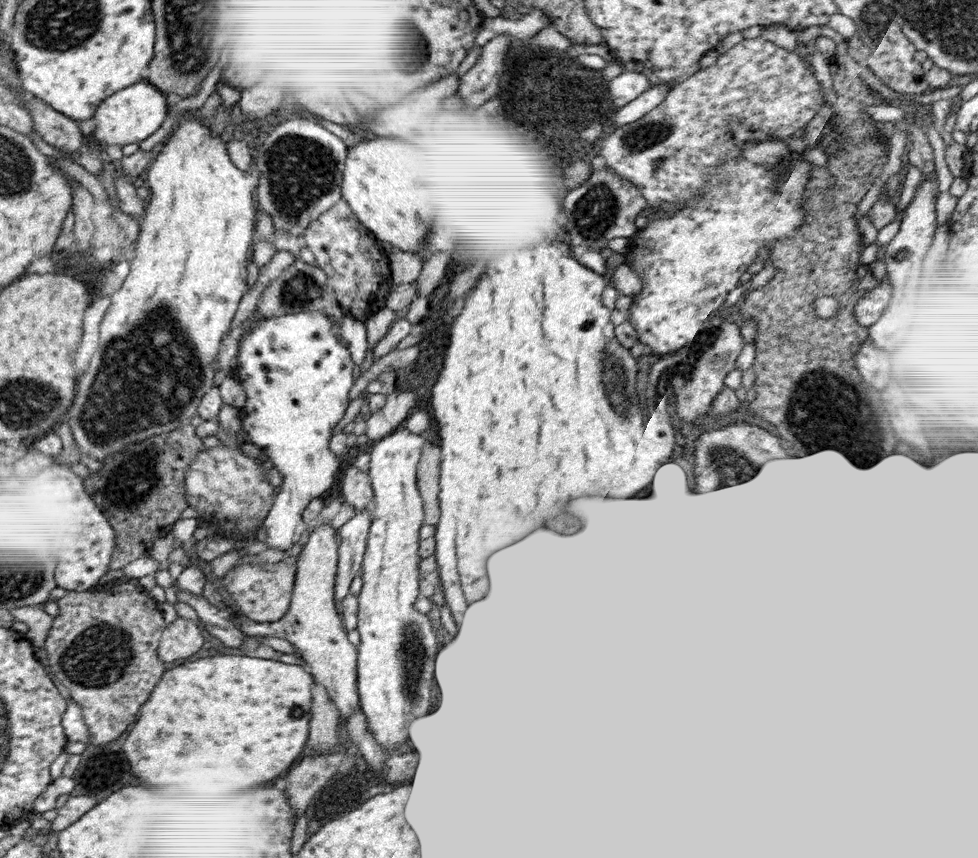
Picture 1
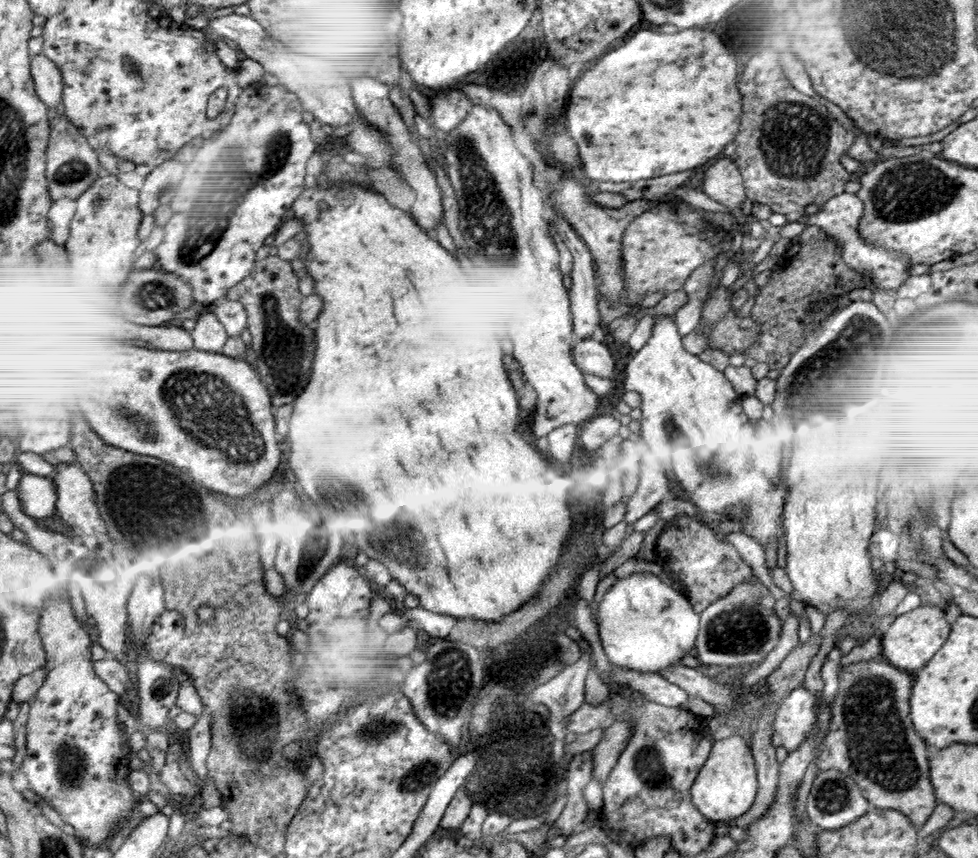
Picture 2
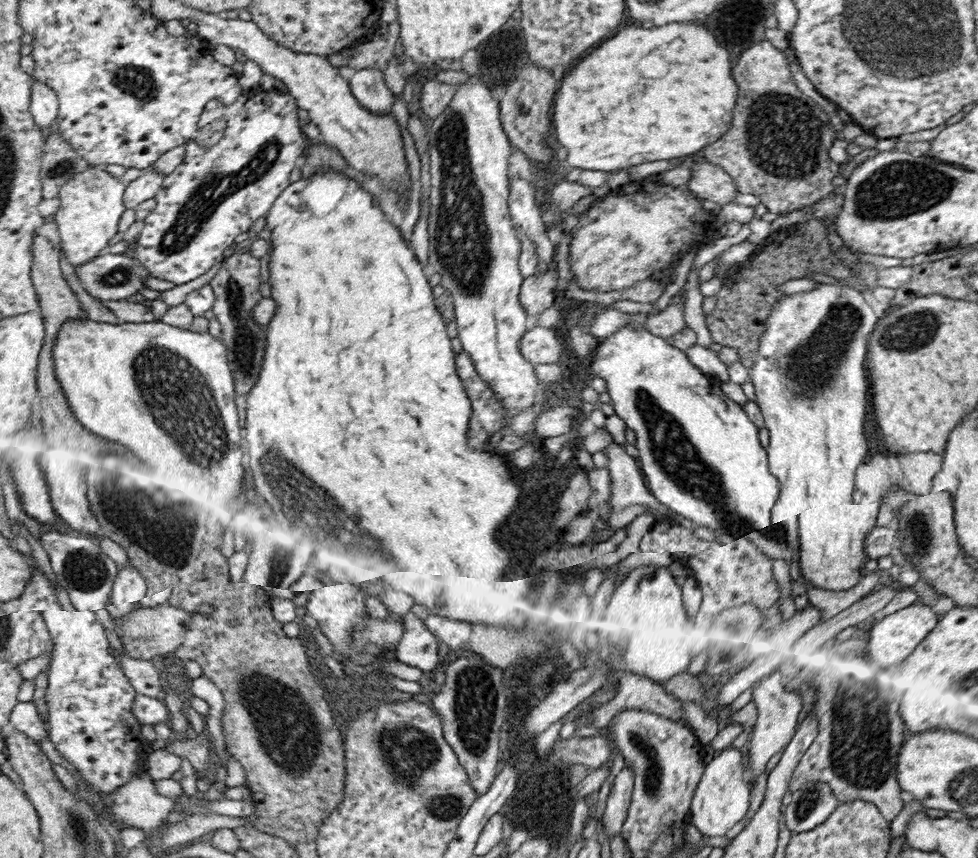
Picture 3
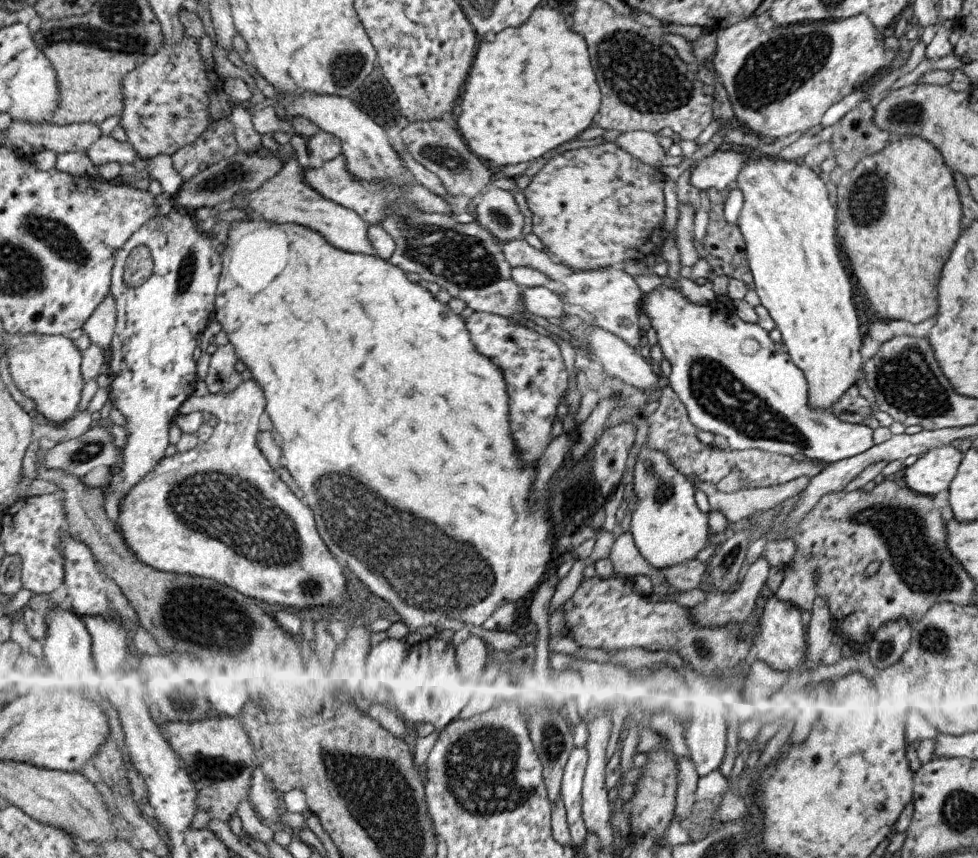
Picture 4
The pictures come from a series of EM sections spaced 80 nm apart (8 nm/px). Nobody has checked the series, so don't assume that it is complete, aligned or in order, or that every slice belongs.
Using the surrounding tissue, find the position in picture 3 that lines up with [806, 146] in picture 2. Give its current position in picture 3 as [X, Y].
[798, 141]

